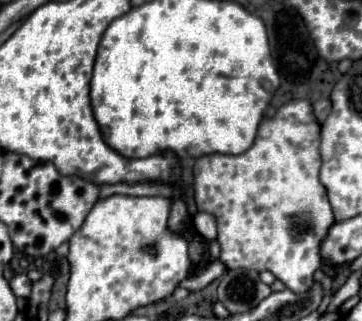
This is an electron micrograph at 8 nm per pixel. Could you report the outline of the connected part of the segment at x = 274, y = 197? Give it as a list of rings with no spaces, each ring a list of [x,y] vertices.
[[[291,100],[285,106],[281,106],[277,110],[277,114],[273,118],[263,118],[257,130],[257,138],[253,142],[253,146],[249,150],[245,150],[243,154],[237,154],[235,158],[219,158],[219,154],[211,154],[211,156],[203,156],[197,158],[193,164],[195,170],[195,184],[193,184],[193,196],[197,202],[199,212],[209,212],[217,218],[219,224],[219,244],[221,244],[221,260],[227,264],[227,268],[255,268],[257,272],[261,270],[271,270],[275,274],[275,278],[283,280],[285,286],[297,294],[307,292],[309,288],[313,288],[315,284],[315,270],[321,268],[321,258],[319,258],[319,240],[323,240],[323,236],[327,234],[327,228],[335,222],[333,212],[331,212],[331,204],[327,200],[327,192],[319,180],[319,170],[321,170],[321,156],[319,156],[319,124],[313,116],[311,104],[307,100]]]

